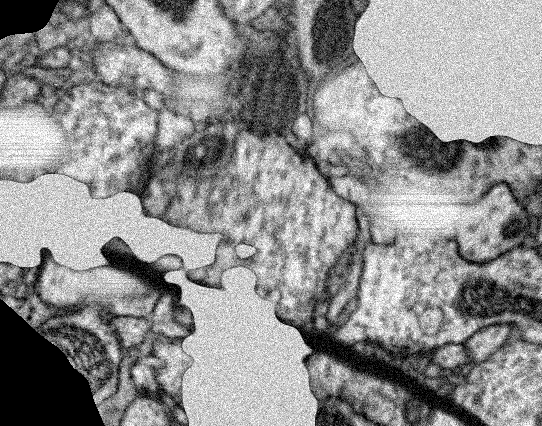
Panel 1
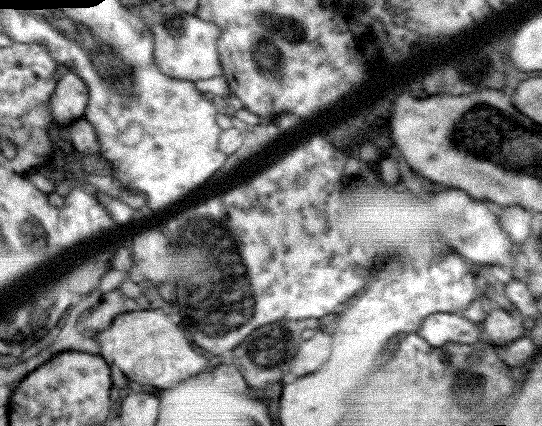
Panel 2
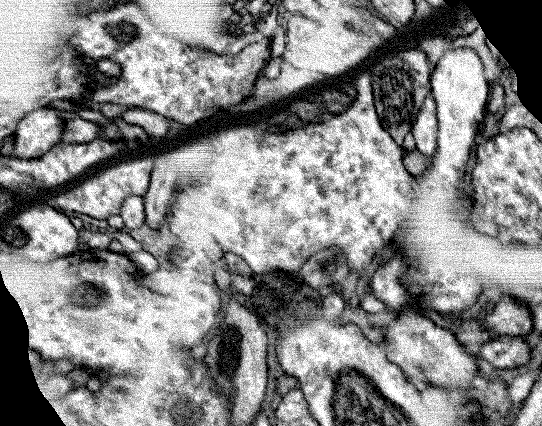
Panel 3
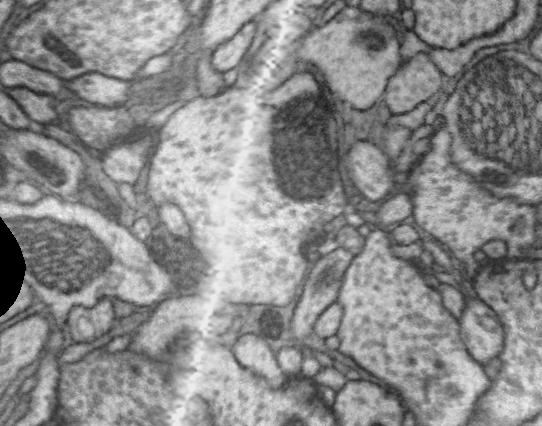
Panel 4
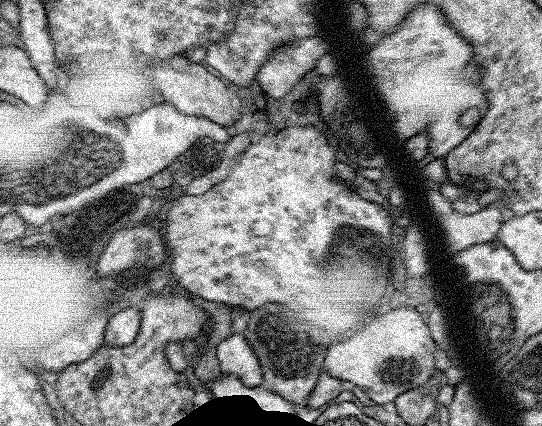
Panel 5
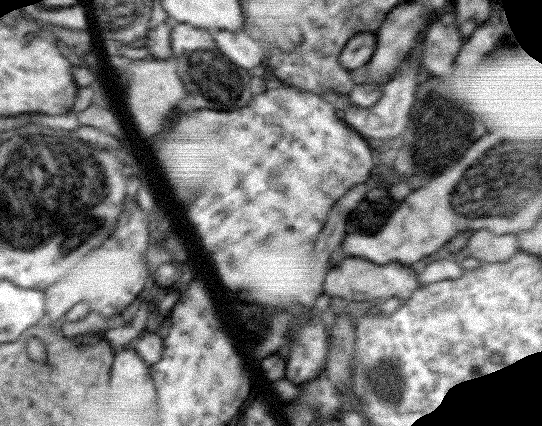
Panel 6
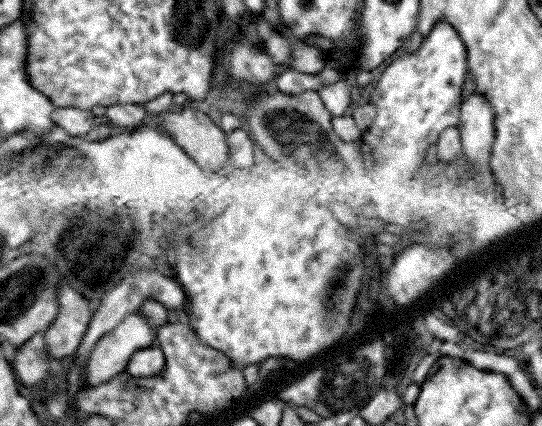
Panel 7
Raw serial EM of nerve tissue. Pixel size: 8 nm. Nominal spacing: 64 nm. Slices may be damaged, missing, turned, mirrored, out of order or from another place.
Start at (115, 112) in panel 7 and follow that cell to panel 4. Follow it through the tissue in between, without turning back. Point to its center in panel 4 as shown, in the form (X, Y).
(117, 345)

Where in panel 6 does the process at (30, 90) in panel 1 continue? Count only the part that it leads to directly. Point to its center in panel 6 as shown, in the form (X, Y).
(443, 41)

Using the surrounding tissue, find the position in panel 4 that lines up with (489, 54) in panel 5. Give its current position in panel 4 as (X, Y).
(498, 377)

